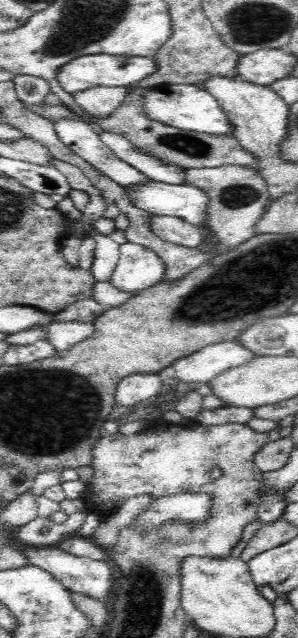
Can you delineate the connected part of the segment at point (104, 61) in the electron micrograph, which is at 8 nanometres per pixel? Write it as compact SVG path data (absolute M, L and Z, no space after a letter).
M91 54L73 58L63 64L57 72L56 80L67 93L77 93L95 86L125 86L141 81L157 70L155 60L143 56L112 56L111 54Z

